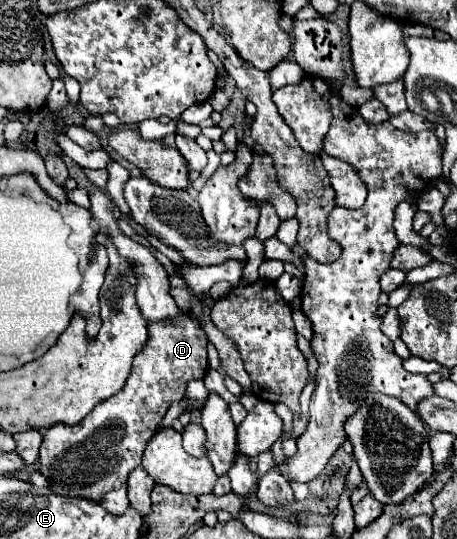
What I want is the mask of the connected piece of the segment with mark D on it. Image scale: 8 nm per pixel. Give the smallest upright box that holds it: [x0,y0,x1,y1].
[39,313,207,515]

